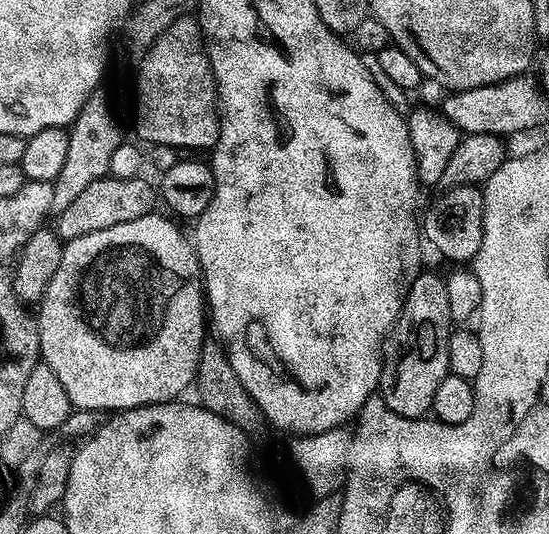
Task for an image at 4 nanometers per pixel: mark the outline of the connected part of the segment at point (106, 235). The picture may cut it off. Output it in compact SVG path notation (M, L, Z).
M157 212L144 215L140 219L132 219L132 223L116 223L116 227L108 227L104 231L92 231L92 235L80 235L80 239L72 239L62 246L60 267L56 267L56 275L48 283L46 293L37 306L38 351L41 360L60 378L64 391L68 391L68 399L75 410L101 409L105 411L121 411L135 409L141 405L159 405L183 396L186 388L195 384L200 363L200 351L208 334L208 306L204 296L202 268L194 250L194 242L186 237L169 221L171 218L158 217Z

